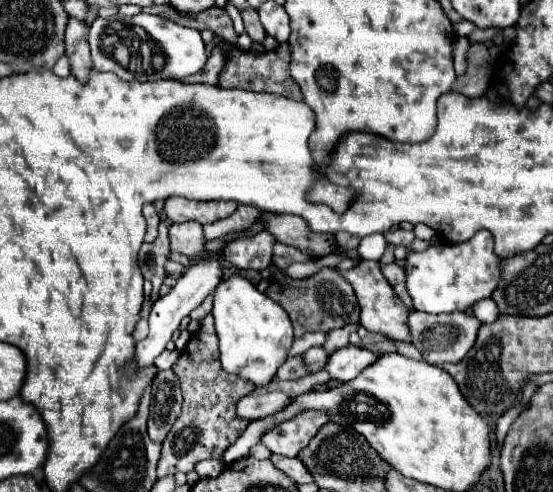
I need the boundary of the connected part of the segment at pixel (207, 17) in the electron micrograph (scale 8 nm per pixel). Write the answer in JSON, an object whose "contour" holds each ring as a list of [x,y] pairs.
{"contour":[[[160,6],[156,8],[156,12],[152,14],[158,14],[158,16],[164,16],[164,12],[172,12],[176,14],[174,22],[176,24],[182,24],[182,26],[188,26],[188,28],[196,28],[196,30],[212,30],[216,36],[224,38],[226,42],[230,44],[236,44],[236,38],[238,34],[234,32],[232,28],[232,20],[228,16],[228,12],[224,8],[218,8],[218,6],[212,6],[204,12],[198,12],[198,14],[182,14],[182,12],[176,12],[172,6]]]}

